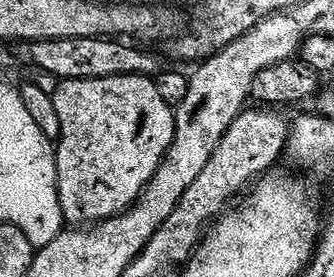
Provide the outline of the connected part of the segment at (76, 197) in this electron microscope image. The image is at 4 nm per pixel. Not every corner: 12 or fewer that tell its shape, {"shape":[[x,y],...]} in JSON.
{"shape":[[151,77],[66,78],[59,202],[70,222],[132,207],[174,140]]}

